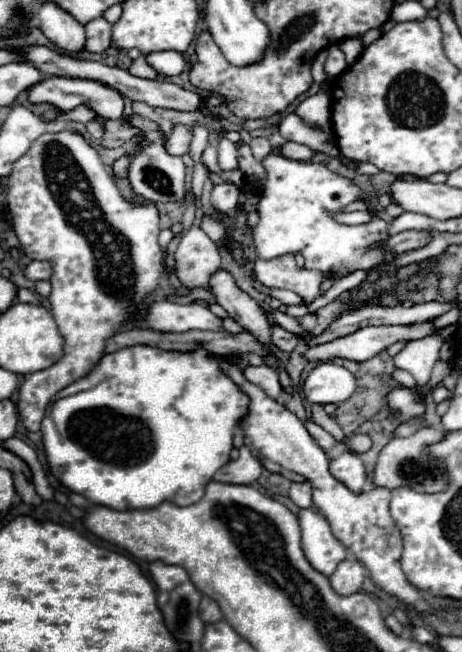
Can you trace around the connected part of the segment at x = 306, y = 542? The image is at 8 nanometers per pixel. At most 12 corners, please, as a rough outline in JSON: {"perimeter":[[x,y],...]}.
{"perimeter":[[299,512],[301,546],[317,572],[331,576],[347,558],[325,516]]}

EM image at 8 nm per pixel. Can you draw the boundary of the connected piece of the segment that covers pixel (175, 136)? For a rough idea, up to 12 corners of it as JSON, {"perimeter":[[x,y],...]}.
{"perimeter":[[175,124],[167,136],[167,152],[183,156],[189,152],[193,130]]}

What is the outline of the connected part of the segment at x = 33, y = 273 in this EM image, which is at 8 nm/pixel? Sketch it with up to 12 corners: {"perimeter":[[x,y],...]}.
{"perimeter":[[31,262],[25,268],[25,276],[33,282],[49,280],[49,262]]}

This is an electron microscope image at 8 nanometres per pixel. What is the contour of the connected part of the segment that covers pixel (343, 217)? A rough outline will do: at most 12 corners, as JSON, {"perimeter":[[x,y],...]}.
{"perimeter":[[367,212],[335,214],[335,220],[345,224],[369,222]]}

